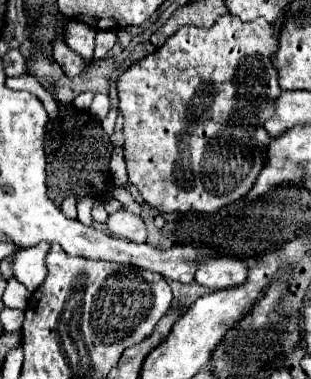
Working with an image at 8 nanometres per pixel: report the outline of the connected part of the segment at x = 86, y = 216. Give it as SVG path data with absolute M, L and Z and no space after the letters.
M83 196L77 204L77 210L79 210L79 222L83 224L93 224L93 218L91 218L91 208L97 200L93 196Z

